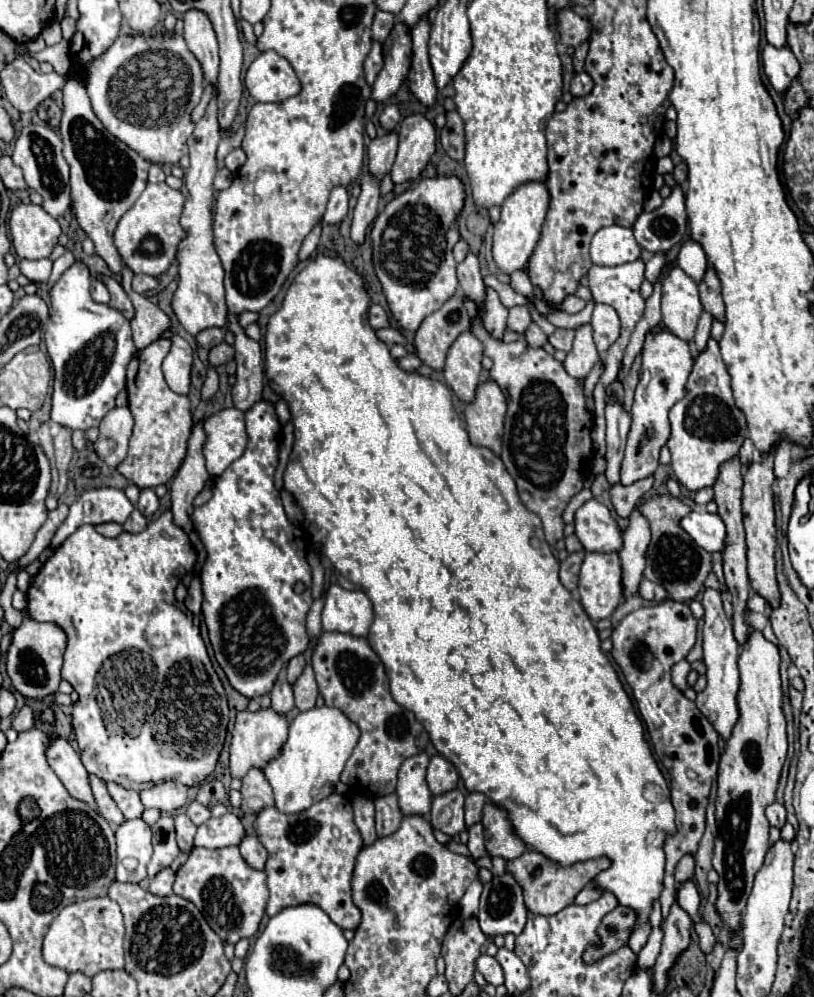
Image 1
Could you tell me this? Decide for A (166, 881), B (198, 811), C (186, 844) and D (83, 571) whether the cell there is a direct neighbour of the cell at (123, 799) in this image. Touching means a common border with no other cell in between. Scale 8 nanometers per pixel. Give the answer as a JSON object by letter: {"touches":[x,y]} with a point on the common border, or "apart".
{"A":"apart","B":"apart","C":"apart","D":{"touches":[121,785]}}

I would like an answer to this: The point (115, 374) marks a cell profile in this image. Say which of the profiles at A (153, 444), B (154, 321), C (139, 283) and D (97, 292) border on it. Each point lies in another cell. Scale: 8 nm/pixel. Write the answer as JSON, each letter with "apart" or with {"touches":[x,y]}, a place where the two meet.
{"A":{"touches":[125,369]},"B":{"touches":[131,335]},"C":"apart","D":{"touches":[91,295]}}

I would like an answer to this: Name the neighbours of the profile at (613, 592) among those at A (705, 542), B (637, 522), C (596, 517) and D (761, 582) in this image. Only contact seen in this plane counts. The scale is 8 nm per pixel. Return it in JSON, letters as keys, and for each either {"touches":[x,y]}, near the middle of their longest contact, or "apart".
{"A":"apart","B":{"touches":[621,576]},"C":{"touches":[602,552]},"D":"apart"}

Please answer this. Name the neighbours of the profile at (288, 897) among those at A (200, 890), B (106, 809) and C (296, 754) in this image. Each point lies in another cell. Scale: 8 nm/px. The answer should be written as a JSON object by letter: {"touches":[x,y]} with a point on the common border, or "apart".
{"A":{"touches":[268,892]},"B":"apart","C":{"touches":[302,810]}}

